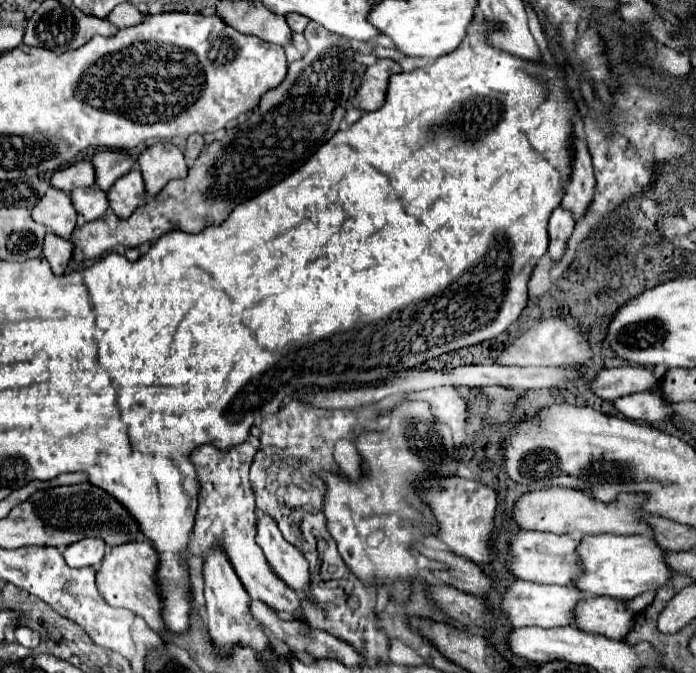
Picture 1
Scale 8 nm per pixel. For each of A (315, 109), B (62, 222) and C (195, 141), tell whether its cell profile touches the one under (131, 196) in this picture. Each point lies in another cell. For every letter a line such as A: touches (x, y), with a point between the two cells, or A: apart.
A: touches (131, 214)
B: apart
C: apart

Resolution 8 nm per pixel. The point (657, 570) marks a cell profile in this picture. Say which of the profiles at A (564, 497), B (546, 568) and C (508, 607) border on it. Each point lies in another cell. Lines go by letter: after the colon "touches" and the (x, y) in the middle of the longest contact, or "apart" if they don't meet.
A: touches (614, 533)
B: touches (578, 559)
C: touches (578, 589)

